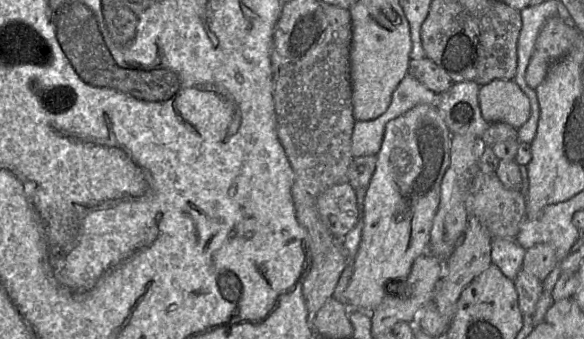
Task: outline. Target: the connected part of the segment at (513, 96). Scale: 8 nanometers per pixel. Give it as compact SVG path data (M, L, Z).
M493 80L480 86L479 107L488 123L502 122L518 129L530 116L530 102L513 80Z

